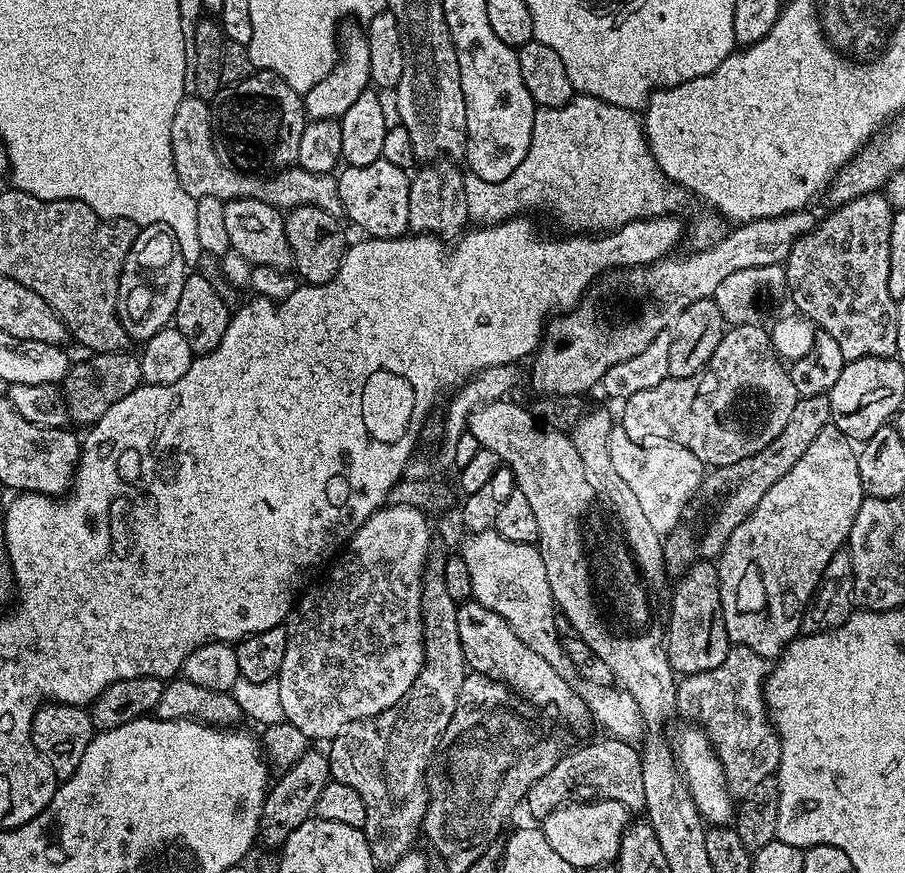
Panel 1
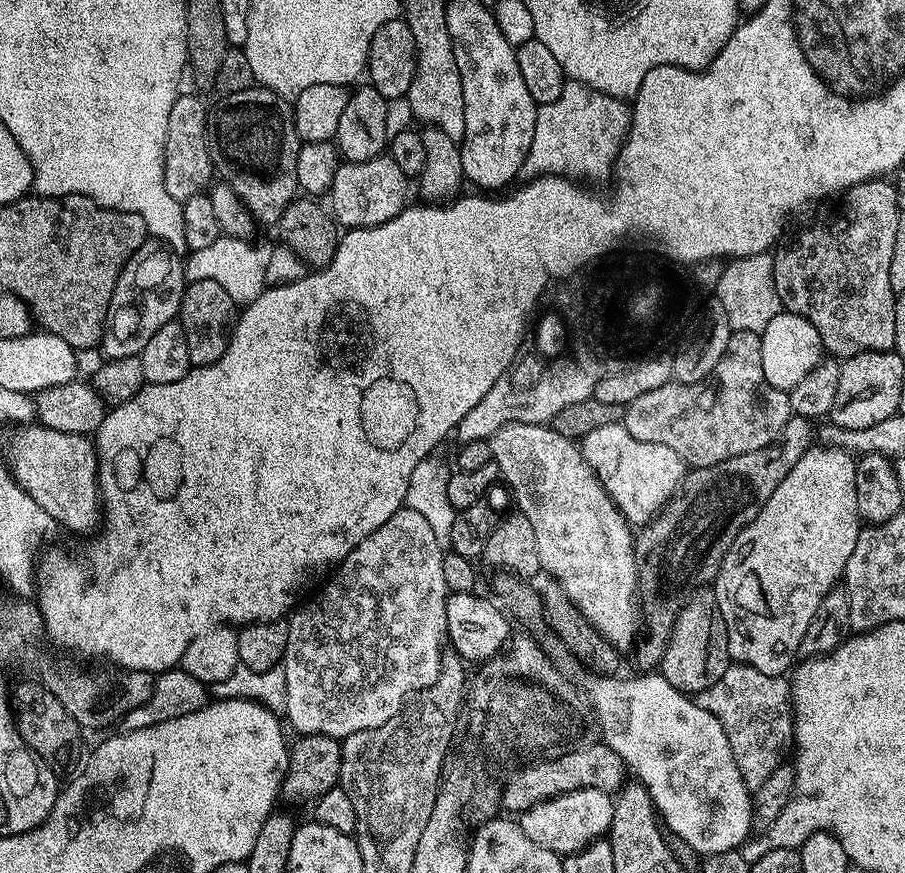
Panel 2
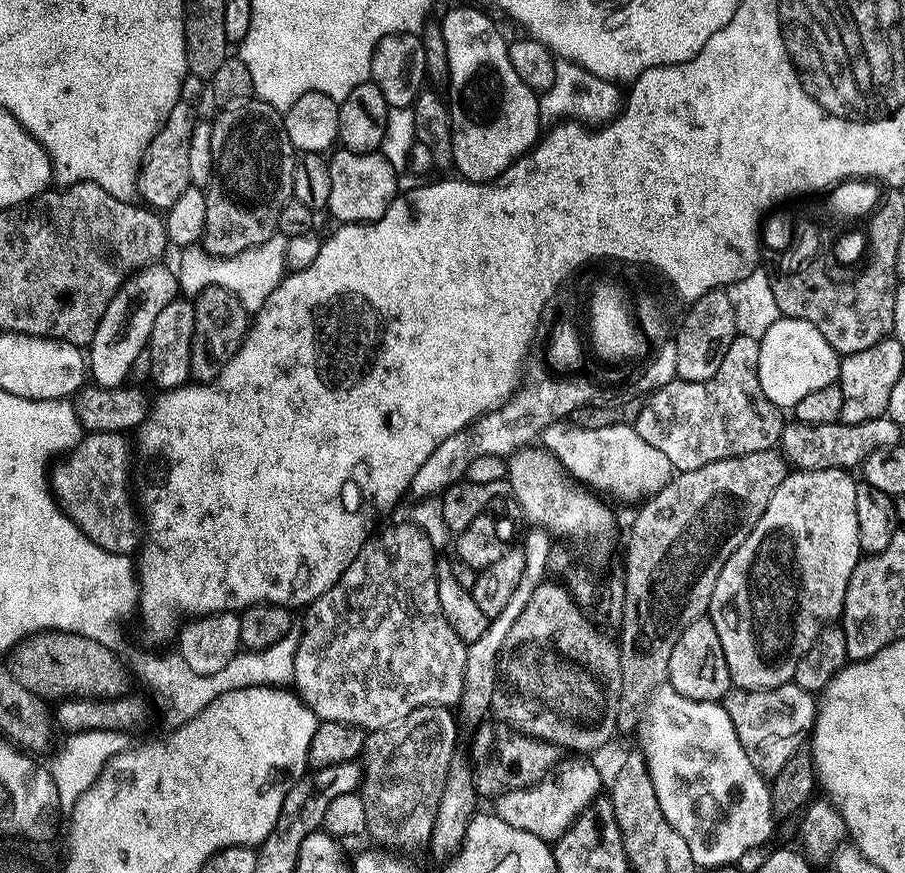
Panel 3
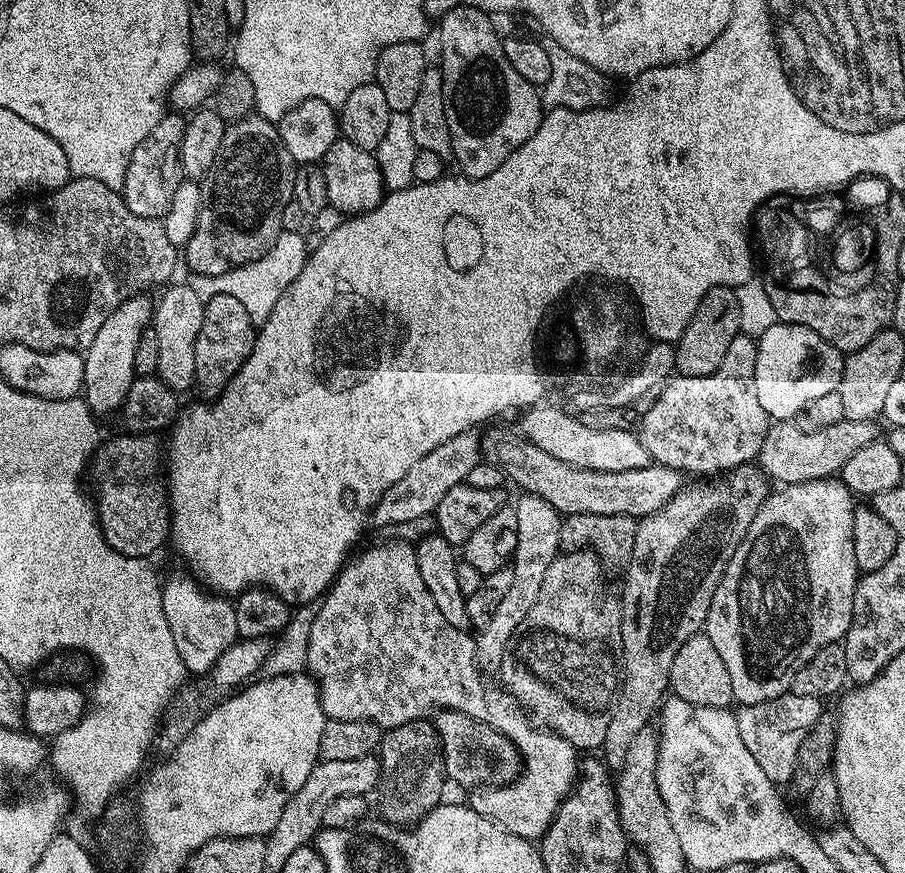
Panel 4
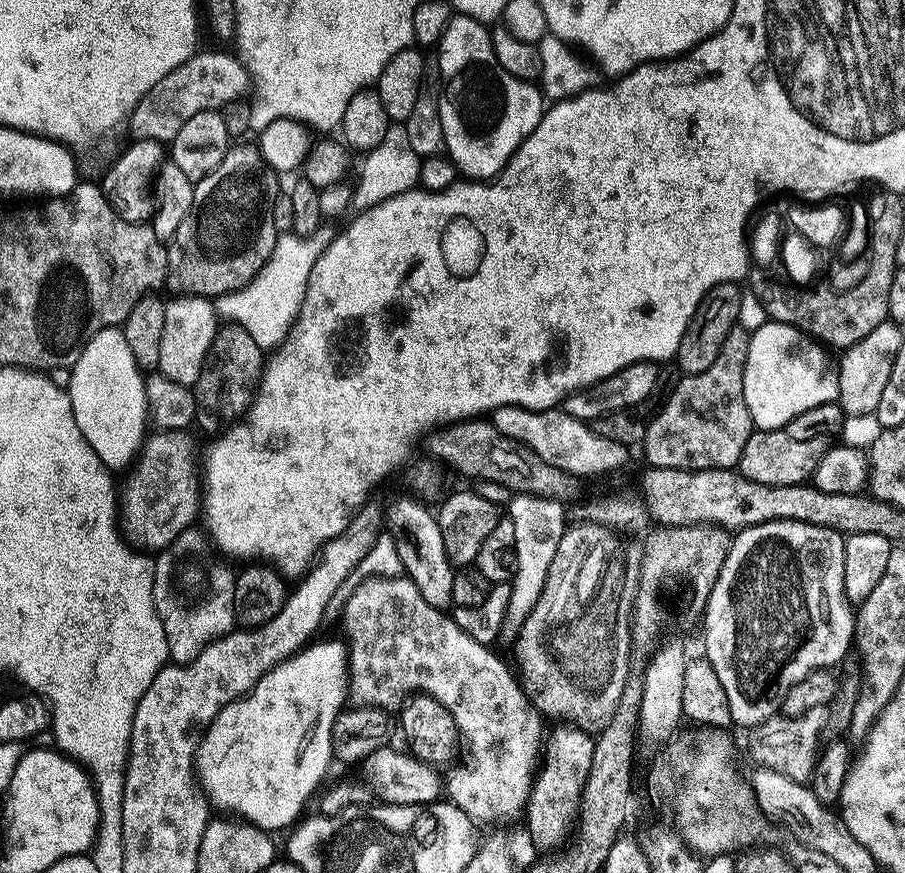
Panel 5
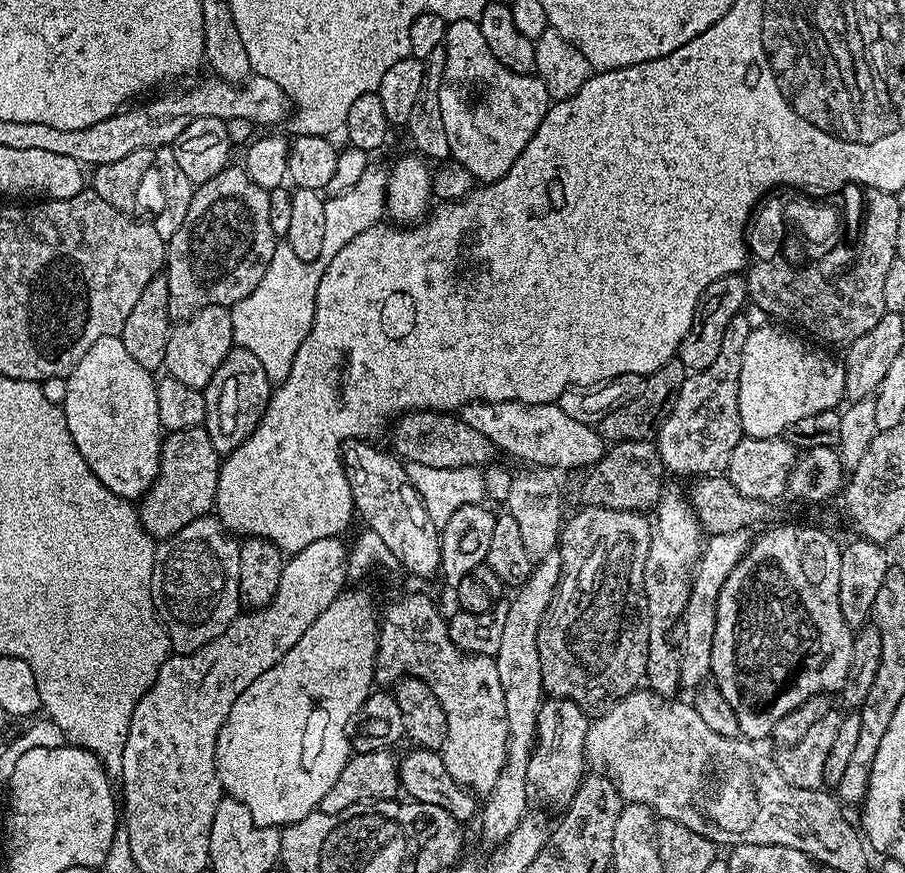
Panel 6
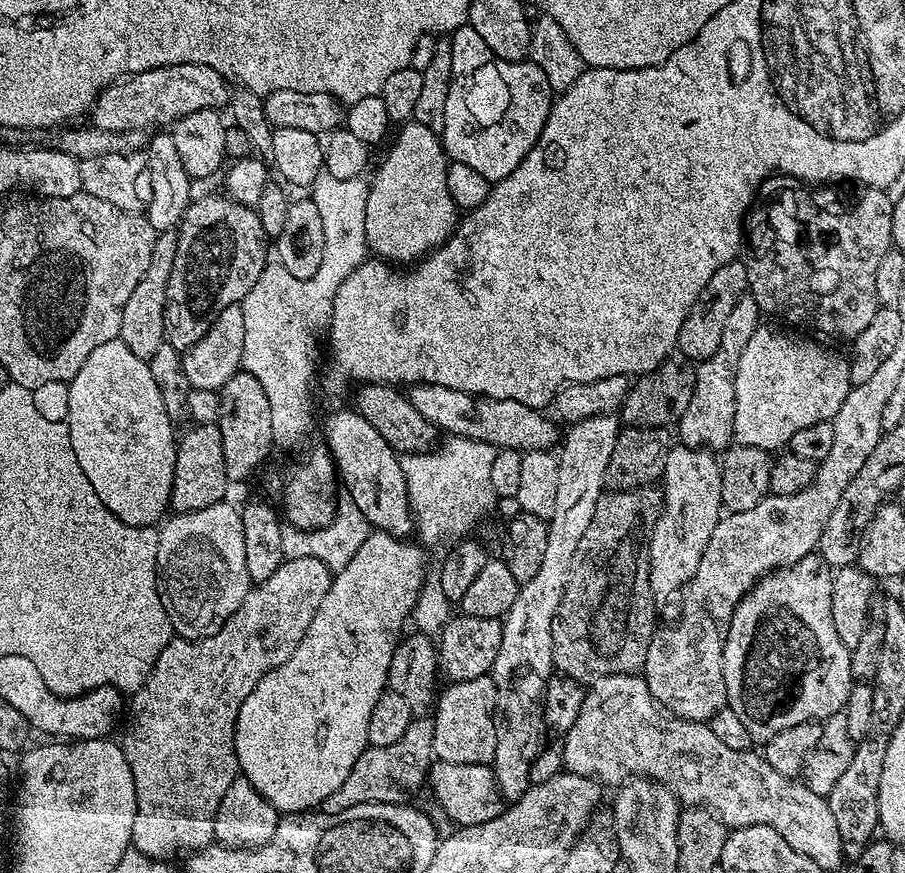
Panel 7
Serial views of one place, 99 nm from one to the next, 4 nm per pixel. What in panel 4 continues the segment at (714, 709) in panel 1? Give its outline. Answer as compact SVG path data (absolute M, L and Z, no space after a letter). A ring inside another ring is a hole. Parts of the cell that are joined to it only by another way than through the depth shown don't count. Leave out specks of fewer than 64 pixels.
M785 694L770 702L745 704L739 711L735 713L738 734L742 734L742 742L746 742L746 750L754 754L754 762L762 766L766 778L770 778L773 784L787 785L792 779L798 762L798 746L802 746L814 722L818 722L822 701L818 698Z

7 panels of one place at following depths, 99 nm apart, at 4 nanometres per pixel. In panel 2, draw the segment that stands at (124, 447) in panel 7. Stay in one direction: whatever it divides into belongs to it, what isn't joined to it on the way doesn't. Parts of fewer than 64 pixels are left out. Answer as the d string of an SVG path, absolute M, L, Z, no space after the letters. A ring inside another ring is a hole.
M155 238L145 240L144 245L126 262L114 286L108 307L110 323L102 341L104 356L108 360L139 356L146 342L150 342L150 338L154 338L162 326L177 319L185 287L185 265L181 257Z

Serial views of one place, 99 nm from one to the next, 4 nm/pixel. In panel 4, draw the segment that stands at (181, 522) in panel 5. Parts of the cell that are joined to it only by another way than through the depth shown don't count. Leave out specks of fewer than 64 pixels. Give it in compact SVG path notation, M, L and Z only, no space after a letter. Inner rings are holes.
M152 434L116 436L99 445L96 464L96 519L106 542L123 556L152 558L170 540L172 517L162 475L162 444Z

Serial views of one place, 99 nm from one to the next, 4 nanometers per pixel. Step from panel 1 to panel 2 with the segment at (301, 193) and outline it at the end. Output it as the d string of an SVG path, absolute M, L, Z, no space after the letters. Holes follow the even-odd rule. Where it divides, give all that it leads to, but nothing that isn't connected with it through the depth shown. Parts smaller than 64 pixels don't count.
M181 94L176 99L170 110L164 147L164 185L170 198L181 202L189 200L191 196L197 195L213 183L214 167L208 153L209 133L204 132L207 124L208 120L204 117L204 104L198 97Z

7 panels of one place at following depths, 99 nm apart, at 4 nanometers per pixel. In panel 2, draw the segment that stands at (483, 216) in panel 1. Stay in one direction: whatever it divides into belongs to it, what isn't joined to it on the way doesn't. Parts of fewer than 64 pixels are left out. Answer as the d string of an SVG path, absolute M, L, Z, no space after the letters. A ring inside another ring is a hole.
M568 80L554 102L536 109L534 142L530 142L523 175L528 178L562 176L576 182L611 177L620 147L628 139L629 123L630 108L625 101L602 94L589 84Z

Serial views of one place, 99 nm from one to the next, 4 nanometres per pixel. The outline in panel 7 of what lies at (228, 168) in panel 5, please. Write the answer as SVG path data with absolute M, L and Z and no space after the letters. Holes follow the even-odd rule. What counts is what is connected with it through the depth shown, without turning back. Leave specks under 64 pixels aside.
M224 194L204 196L201 200L193 199L184 211L184 217L180 219L175 233L174 270L170 270L164 299L164 339L178 353L183 354L190 346L194 346L194 342L204 337L222 310L231 304L239 304L246 298L246 294L250 294L265 265L269 263L270 248L264 245L266 237L255 207L237 204Z

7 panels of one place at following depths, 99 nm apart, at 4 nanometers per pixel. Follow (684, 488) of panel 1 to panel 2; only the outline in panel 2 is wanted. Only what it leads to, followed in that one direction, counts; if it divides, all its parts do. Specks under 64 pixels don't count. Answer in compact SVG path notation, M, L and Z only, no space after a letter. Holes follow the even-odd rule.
M620 422L590 430L590 434L586 434L582 441L582 451L592 473L600 479L601 486L616 503L616 509L632 526L643 526L655 519L672 499L686 475L683 458L674 454L670 446L638 442L634 434L630 434L630 430L626 430Z

